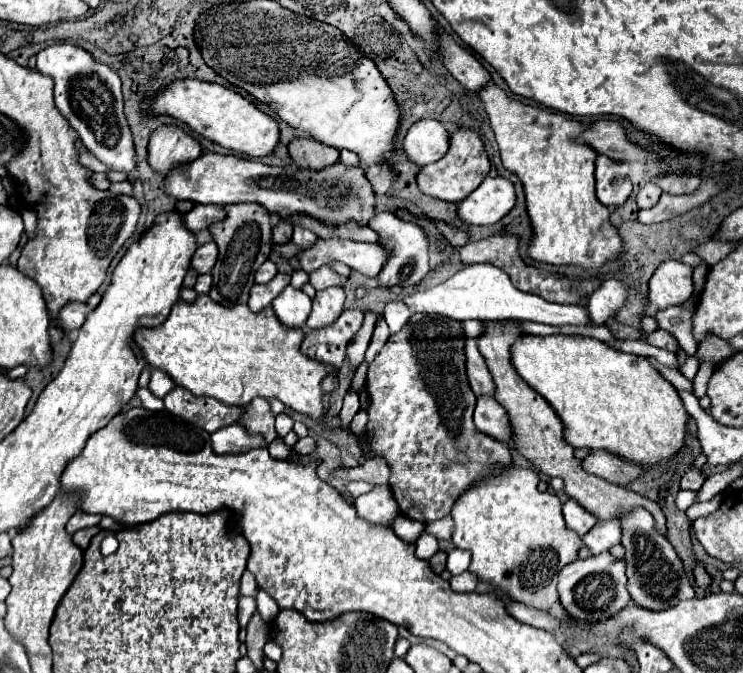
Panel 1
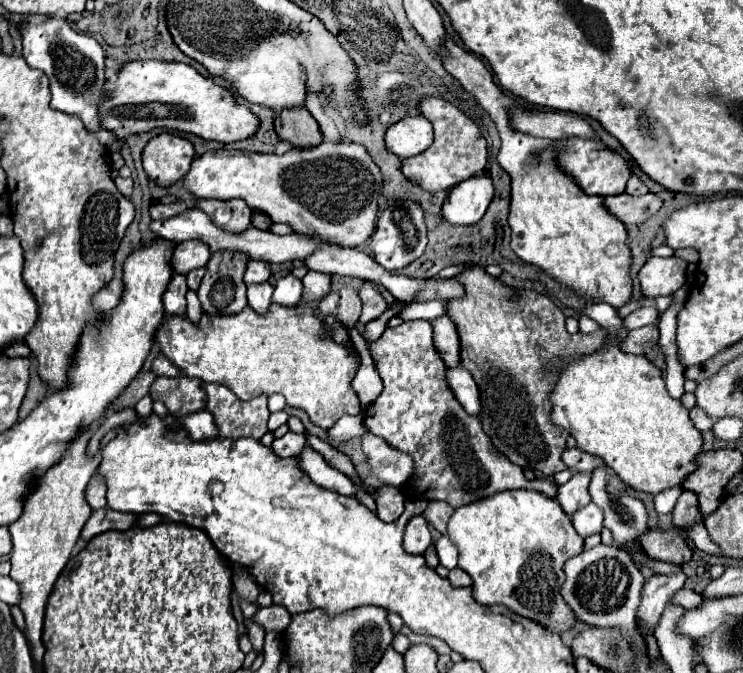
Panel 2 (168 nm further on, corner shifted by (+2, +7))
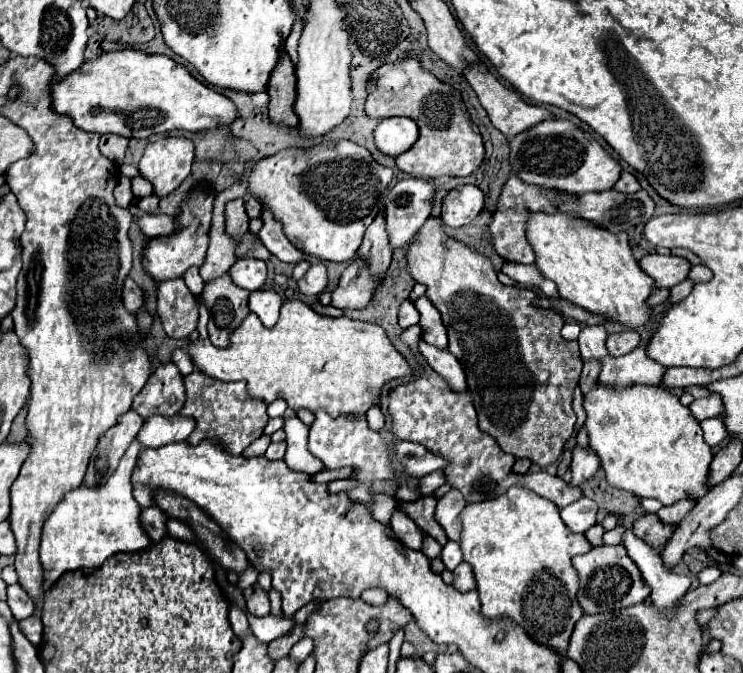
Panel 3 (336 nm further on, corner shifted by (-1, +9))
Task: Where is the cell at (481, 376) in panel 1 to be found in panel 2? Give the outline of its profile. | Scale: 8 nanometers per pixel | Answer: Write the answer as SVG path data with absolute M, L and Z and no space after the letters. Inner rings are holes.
M448 316L432 320L434 326L434 338L436 338L436 348L446 362L448 368L452 366L462 366L460 364L460 334L456 334L456 326Z

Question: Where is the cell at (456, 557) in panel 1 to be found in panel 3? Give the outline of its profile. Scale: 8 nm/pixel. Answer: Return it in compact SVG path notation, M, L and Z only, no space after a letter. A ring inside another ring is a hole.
M449 540L447 546L445 546L443 552L441 552L441 560L443 560L443 564L445 564L447 570L455 570L455 568L463 562L463 552L461 552L459 544Z

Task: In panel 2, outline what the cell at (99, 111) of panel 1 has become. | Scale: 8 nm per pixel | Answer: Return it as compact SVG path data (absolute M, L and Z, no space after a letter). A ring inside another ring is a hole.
M48 18L40 24L26 24L22 30L22 46L24 46L24 60L32 66L42 70L50 80L52 90L52 108L62 110L66 114L80 116L84 126L96 140L106 148L112 150L112 144L118 140L114 132L100 128L100 100L104 100L104 50L102 46L76 30L72 30L64 18Z

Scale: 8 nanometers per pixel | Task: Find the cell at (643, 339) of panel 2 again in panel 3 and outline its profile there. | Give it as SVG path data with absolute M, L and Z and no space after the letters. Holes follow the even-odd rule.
M633 330L619 332L619 334L609 334L607 336L607 350L611 356L623 356L635 350L639 344L639 334Z

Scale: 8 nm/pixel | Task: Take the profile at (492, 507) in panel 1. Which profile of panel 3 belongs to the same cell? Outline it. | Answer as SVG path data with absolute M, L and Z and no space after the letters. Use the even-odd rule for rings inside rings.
M511 486L505 494L493 500L467 504L461 512L463 532L461 532L461 550L465 562L471 564L477 578L477 592L481 600L481 616L487 620L509 618L521 626L537 644L549 646L557 654L565 654L569 646L571 632L577 620L583 616L583 610L577 602L579 576L571 566L575 554L585 554L593 546L583 534L571 532L559 516L559 508L549 500L537 496L525 486Z

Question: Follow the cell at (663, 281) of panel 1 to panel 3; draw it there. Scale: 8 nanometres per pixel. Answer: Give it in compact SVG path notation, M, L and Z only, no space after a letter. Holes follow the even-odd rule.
M647 254L639 260L641 270L655 280L657 288L673 288L679 282L687 280L691 264L679 256L661 256L661 254Z

